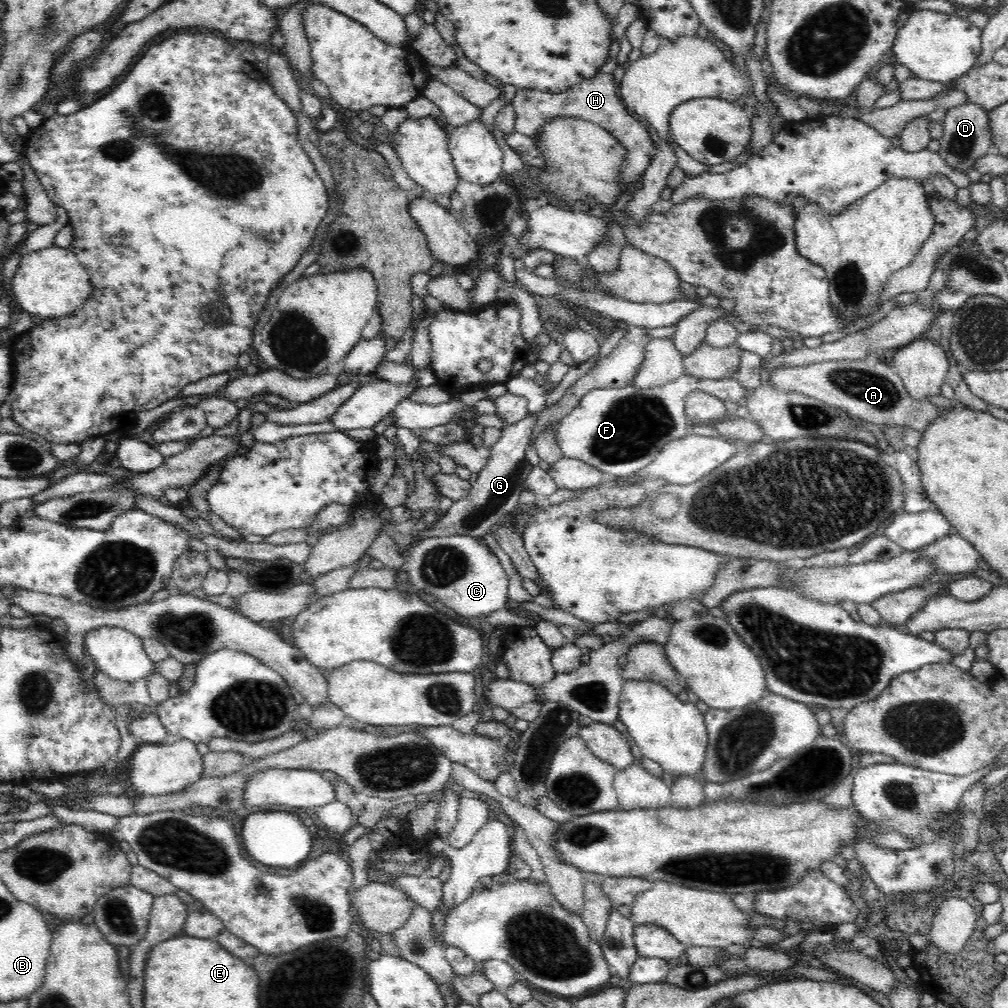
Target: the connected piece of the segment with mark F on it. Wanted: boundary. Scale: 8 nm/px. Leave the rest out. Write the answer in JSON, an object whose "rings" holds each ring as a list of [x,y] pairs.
{"rings":[[[683,375],[662,387],[644,389],[632,384],[588,392],[580,405],[554,427],[563,456],[581,460],[602,470],[605,476],[630,477],[646,468],[668,442],[689,433],[685,427],[685,403],[690,394],[704,391],[724,402],[744,398],[744,387],[730,379],[702,379]]]}

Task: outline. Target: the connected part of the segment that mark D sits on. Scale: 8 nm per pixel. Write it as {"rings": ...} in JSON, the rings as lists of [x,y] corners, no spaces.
{"rings":[[[967,101],[966,104],[947,110],[943,120],[943,134],[940,140],[939,153],[942,159],[959,172],[976,166],[975,160],[990,152],[992,135],[990,135],[990,117],[982,105]]]}

